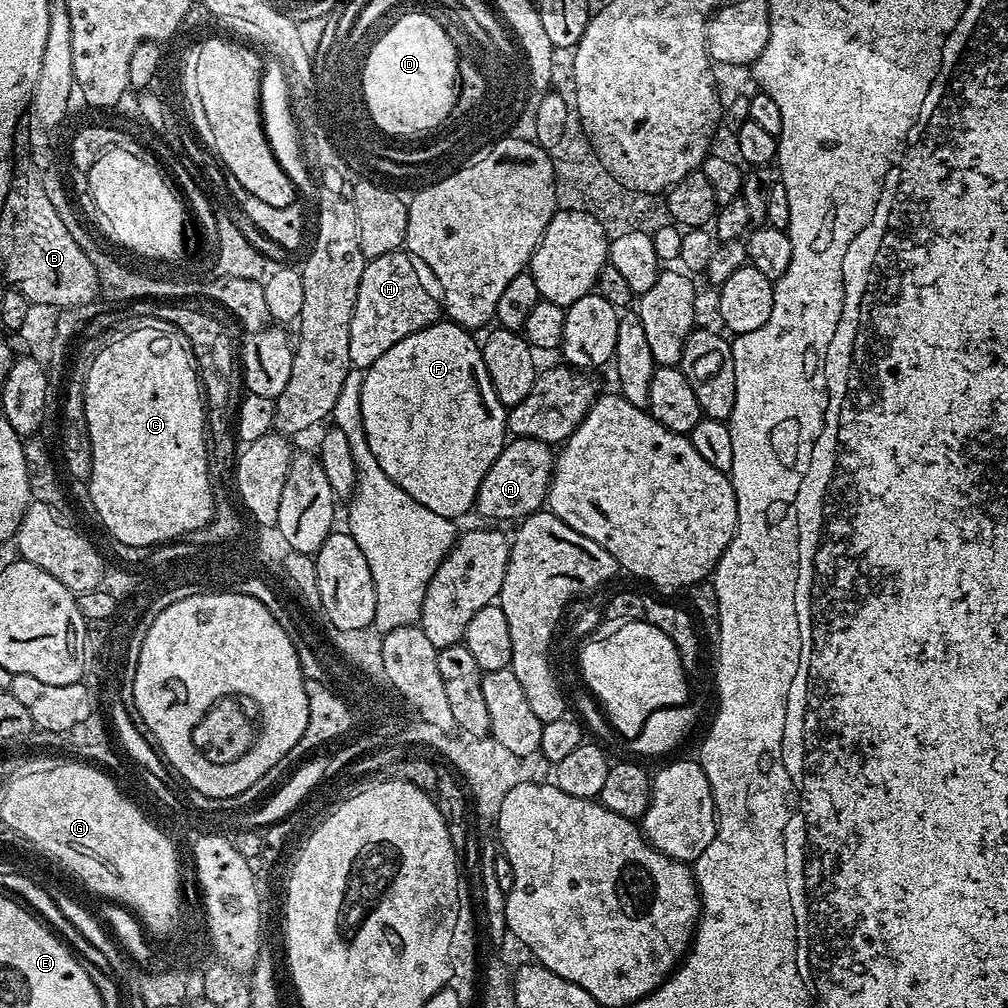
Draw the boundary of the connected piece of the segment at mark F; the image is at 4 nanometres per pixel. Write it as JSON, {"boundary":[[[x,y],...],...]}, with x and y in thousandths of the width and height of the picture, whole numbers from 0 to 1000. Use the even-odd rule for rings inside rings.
{"boundary":[[[434,319],[423,323],[407,331],[407,335],[399,335],[399,339],[387,343],[387,347],[383,347],[383,351],[379,351],[375,359],[364,365],[359,379],[359,423],[363,427],[363,438],[367,438],[367,450],[375,454],[375,462],[383,466],[383,474],[387,474],[387,478],[391,478],[399,486],[403,486],[403,490],[407,490],[411,498],[419,498],[423,506],[431,506],[431,510],[438,510],[447,516],[451,516],[456,510],[469,507],[474,482],[478,482],[478,474],[482,474],[490,454],[494,454],[505,432],[502,403],[494,395],[494,391],[490,391],[490,379],[486,379],[486,371],[482,371],[479,348],[474,344],[474,337],[468,333],[471,332],[457,321]]]}

